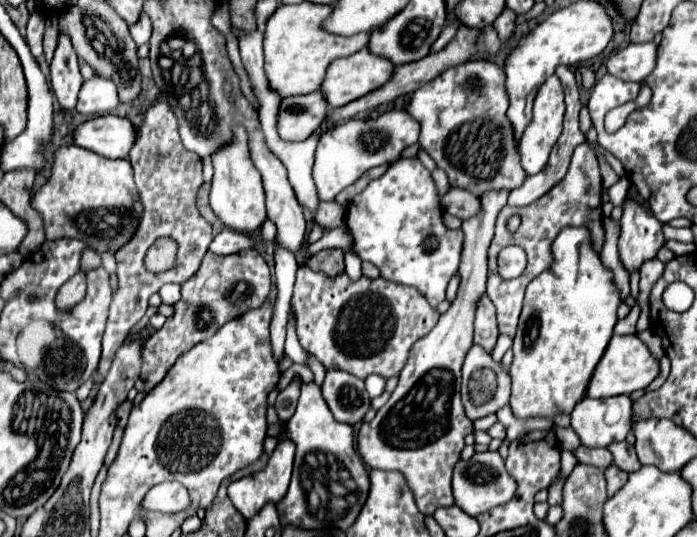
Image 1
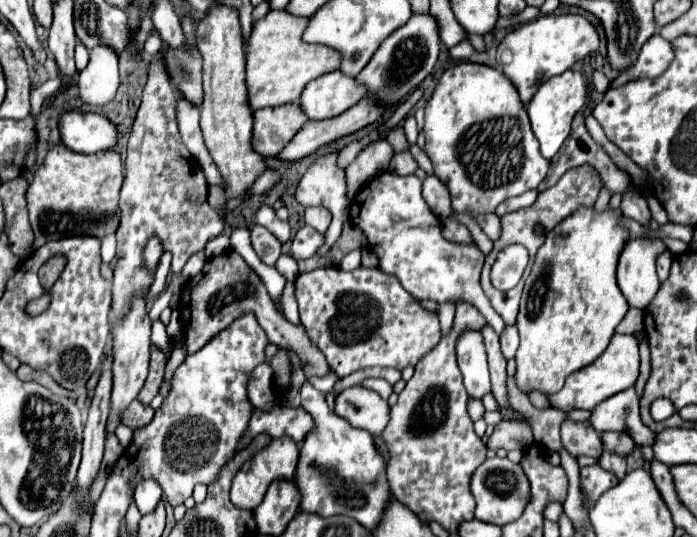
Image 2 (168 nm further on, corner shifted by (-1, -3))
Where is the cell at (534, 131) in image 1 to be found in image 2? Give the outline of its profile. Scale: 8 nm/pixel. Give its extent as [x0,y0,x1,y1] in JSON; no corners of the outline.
[526,70,588,160]

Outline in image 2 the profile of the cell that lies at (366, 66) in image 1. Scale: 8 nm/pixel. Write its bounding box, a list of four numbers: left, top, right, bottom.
[300,70,368,120]

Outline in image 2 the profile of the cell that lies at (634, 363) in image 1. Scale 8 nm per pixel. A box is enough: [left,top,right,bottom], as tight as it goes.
[548,334,640,412]

